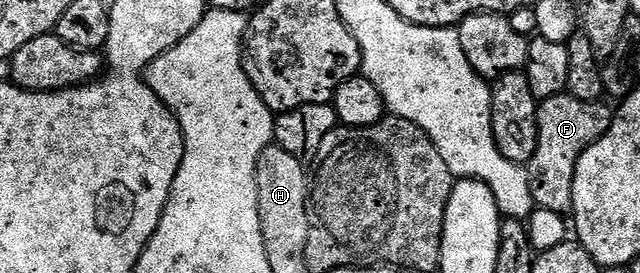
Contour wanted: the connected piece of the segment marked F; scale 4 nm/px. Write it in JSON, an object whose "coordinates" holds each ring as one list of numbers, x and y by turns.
{"coordinates":[[571,95,551,97,539,102,538,147,526,166,530,179,530,191,537,206,546,211,565,215,572,212,574,195,574,171,578,159,610,127,614,113,604,106,603,100,583,101]]}

